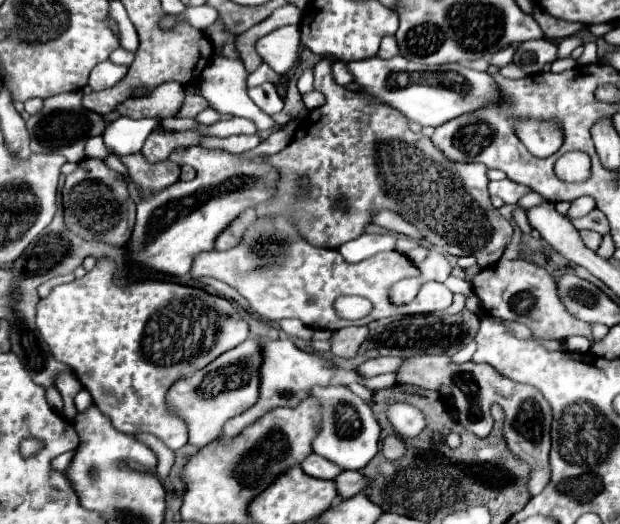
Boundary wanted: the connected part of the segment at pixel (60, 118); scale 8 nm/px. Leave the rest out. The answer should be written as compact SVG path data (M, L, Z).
M82 92L58 94L52 98L46 98L44 110L26 122L30 136L32 136L32 146L38 146L38 152L60 152L62 150L62 154L70 162L80 162L86 158L84 154L86 138L100 136L106 128L106 122L102 122L102 116L82 110L80 100L82 100Z

